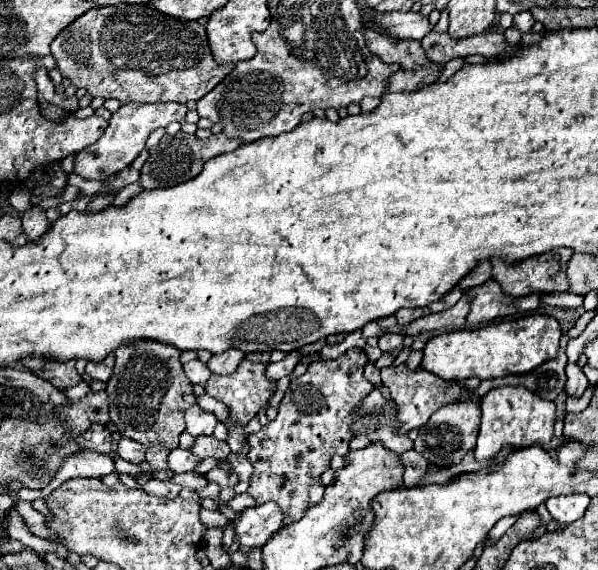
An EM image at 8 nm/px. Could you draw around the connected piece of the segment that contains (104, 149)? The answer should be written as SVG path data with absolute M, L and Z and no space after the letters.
M125 103L115 111L109 119L109 127L97 139L93 145L81 149L75 155L75 173L81 175L83 179L101 179L105 181L107 177L123 171L133 163L137 153L145 147L145 141L149 133L153 133L159 127L167 127L173 121L183 121L187 113L187 105L181 103Z

